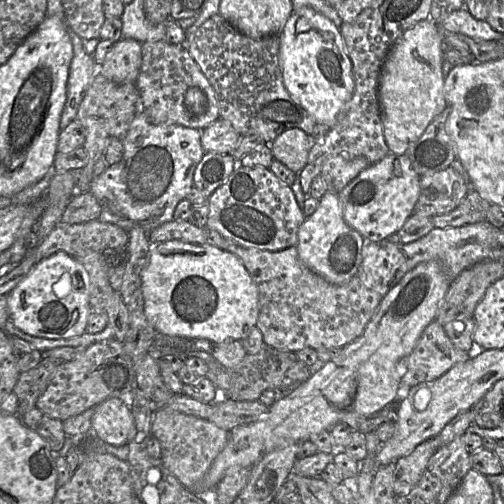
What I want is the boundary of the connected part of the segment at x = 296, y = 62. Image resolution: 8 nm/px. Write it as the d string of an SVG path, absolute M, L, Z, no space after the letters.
M303 6L289 16L279 39L285 88L316 123L332 127L354 91L351 61L339 29L320 12Z

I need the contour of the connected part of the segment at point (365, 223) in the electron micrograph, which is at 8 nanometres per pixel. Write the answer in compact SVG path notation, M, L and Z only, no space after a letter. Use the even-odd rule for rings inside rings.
M387 154L380 161L362 170L338 193L344 220L365 241L382 241L397 233L413 214L420 194L419 182L420 175L414 170L407 154Z

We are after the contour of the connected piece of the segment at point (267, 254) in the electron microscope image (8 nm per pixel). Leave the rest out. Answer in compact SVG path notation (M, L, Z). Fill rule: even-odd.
M188 219L163 223L151 230L148 237L151 244L181 240L213 245L238 256L258 289L256 326L263 335L265 345L279 350L296 353L306 347L317 352L343 348L361 336L383 298L365 287L357 276L343 284L327 282L300 260L296 245L279 251L244 248L208 226L195 226Z

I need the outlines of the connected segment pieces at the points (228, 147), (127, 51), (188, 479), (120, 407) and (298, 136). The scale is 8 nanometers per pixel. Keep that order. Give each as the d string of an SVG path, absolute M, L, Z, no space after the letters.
M220 118L201 132L201 144L206 153L232 154L241 138L230 122Z
M121 39L114 44L99 72L115 83L133 83L142 64L142 44L133 39Z
M157 407L151 424L151 436L160 443L162 465L186 489L197 491L210 465L225 447L229 432L217 427L209 420L166 407Z
M108 398L94 407L91 432L103 443L127 445L135 436L135 423L126 398Z
M292 128L277 136L270 144L275 160L299 173L305 166L309 151L315 140L303 130Z

